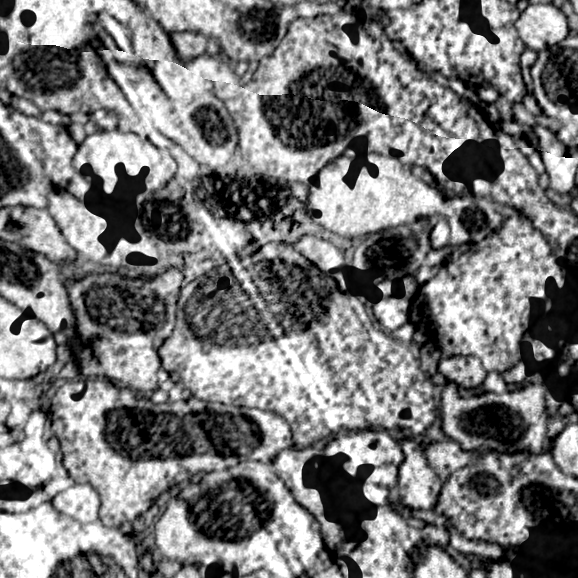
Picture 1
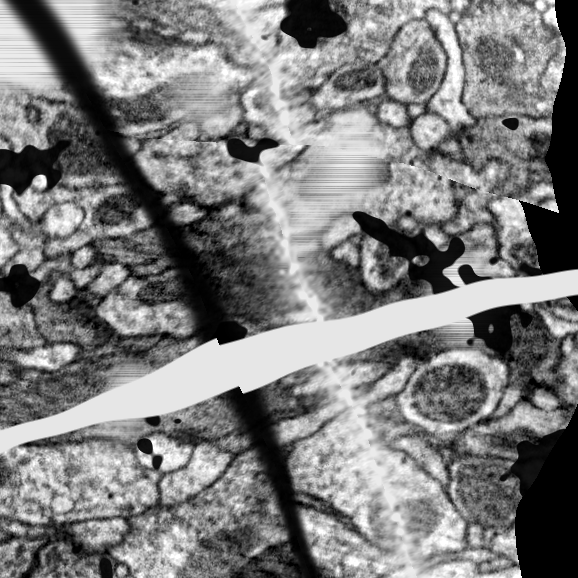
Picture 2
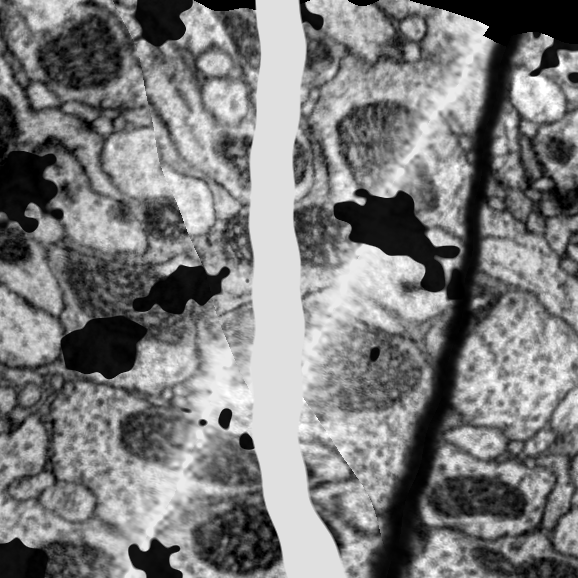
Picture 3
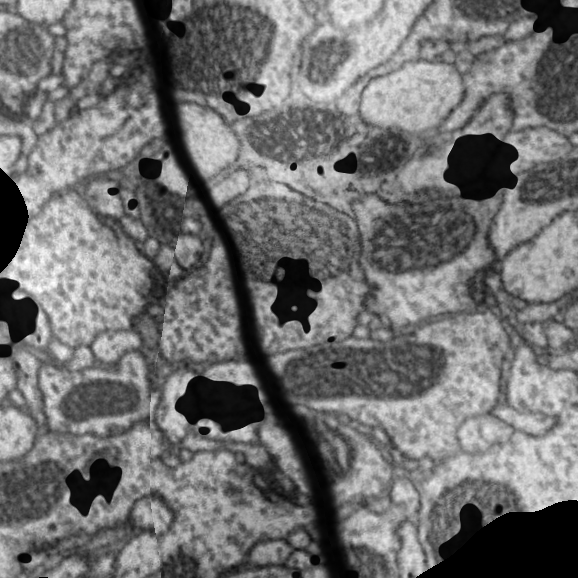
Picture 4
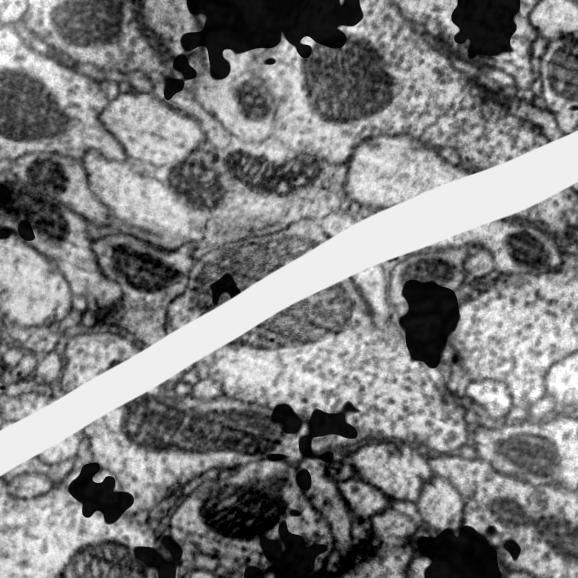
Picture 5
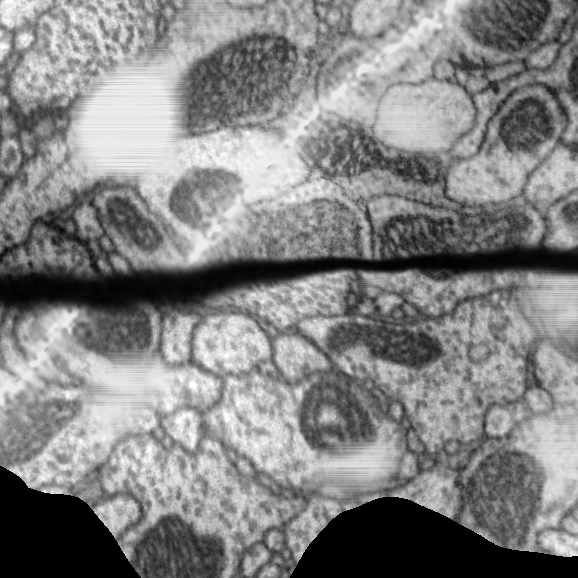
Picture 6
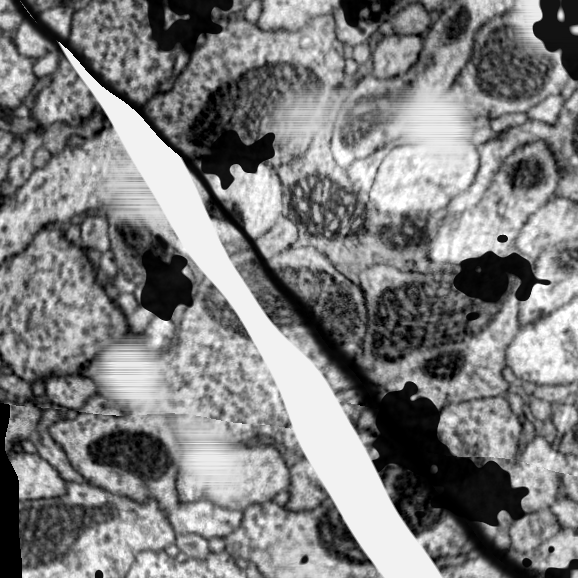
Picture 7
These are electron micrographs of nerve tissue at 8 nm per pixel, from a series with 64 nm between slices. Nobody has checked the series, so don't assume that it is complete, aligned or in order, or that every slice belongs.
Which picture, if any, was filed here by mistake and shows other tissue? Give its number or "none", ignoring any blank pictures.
2

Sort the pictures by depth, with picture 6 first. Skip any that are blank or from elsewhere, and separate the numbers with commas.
6, 7, 3, 4, 1, 5

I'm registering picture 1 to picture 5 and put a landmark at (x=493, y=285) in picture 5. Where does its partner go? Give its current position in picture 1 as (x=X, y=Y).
(x=450, y=259)

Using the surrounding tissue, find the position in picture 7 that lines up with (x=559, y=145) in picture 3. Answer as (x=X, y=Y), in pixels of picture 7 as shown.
(x=21, y=75)

